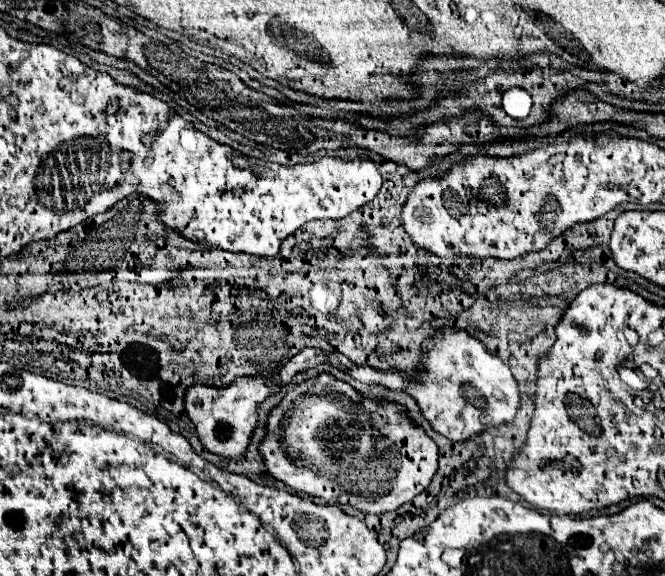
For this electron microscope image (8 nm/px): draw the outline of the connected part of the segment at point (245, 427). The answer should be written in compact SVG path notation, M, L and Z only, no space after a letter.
M240 376L222 388L206 384L194 384L188 388L184 392L184 410L194 424L202 446L212 454L240 458L246 452L252 428L256 424L256 406L260 400L278 392L280 386L276 384L278 380L270 380L266 376Z

